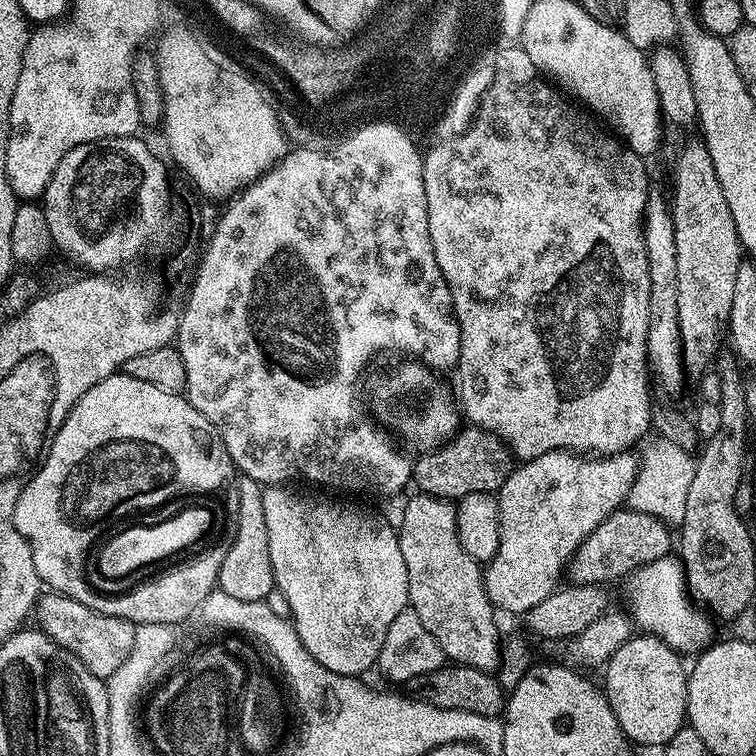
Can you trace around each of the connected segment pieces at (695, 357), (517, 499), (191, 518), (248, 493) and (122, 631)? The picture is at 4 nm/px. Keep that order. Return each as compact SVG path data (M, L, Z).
M703 143L688 144L684 153L676 160L676 178L672 182L674 188L670 191L670 203L672 206L672 217L674 218L674 246L678 249L678 330L680 341L684 351L684 375L689 381L700 380L715 365L717 356L722 351L722 345L726 340L726 329L729 327L731 318L731 307L734 303L734 284L737 281L739 266L742 263L742 245L738 238L738 230L734 226L734 214L730 214L730 206L726 206L726 194L722 194L722 186L718 186L718 174L714 174L714 162L710 158L708 149Z
M631 451L613 456L593 456L574 452L547 452L513 467L498 491L500 502L500 541L494 558L482 572L484 589L493 609L526 614L542 598L561 587L568 562L587 536L613 511L627 501L639 473L640 460Z
M184 508L169 520L160 520L149 528L128 528L120 532L104 548L104 553L96 560L96 568L108 580L120 580L155 560L164 560L191 544L196 544L204 536L204 531L212 524L212 516L204 508Z
M246 475L235 481L238 490L238 506L234 509L236 516L236 533L232 536L232 545L228 553L218 561L220 578L219 591L242 598L242 602L267 601L268 595L276 587L274 570L270 566L270 538L266 535L266 509L262 506L264 488L254 478Z
M48 590L41 595L34 605L34 620L40 623L37 624L39 631L70 650L70 654L90 670L90 674L101 678L112 676L114 670L126 662L126 654L130 654L134 646L135 624L126 618L114 618L98 610L90 610L90 606L82 606L82 602L74 602L74 598L60 592Z

